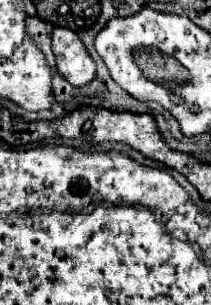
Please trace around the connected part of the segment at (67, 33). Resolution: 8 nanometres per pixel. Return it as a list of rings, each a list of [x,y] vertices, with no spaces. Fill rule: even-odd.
[[[55,28],[51,36],[59,74],[65,76],[73,86],[91,84],[95,80],[97,64],[93,62],[87,48],[83,48],[79,36],[69,28]]]

